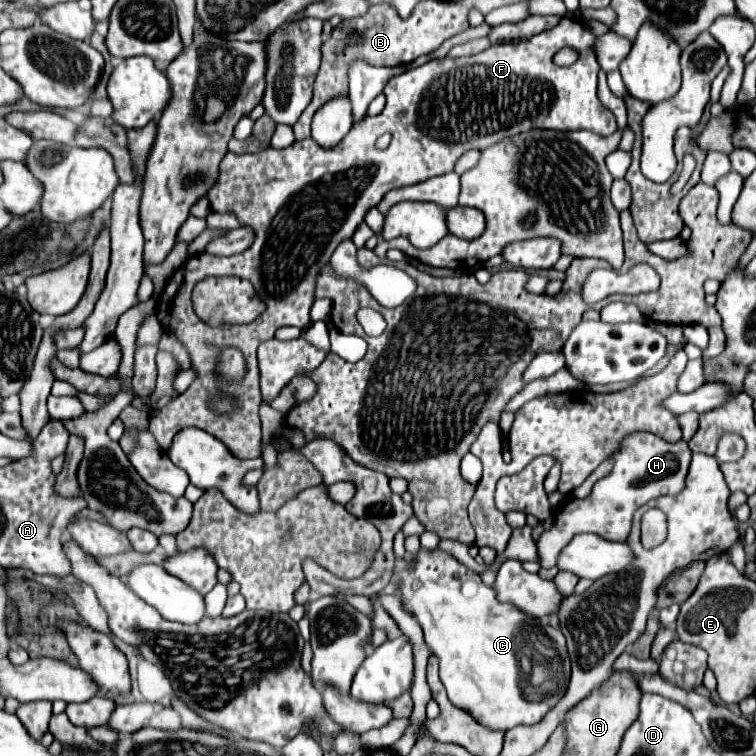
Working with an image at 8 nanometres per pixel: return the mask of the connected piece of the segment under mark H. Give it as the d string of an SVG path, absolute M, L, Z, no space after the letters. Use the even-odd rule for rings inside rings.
M636 432L628 436L620 452L612 456L614 470L606 478L598 480L586 498L568 500L554 512L554 526L536 540L538 564L542 568L556 566L558 554L564 548L564 544L568 544L572 536L580 532L592 532L612 542L624 542L628 538L632 514L636 508L664 494L674 496L684 488L690 456L692 452L684 440L670 444L648 432Z

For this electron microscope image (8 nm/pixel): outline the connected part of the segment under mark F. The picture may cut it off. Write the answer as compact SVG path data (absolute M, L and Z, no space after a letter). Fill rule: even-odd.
M564 18L558 26L544 30L528 40L518 42L502 42L496 44L476 56L466 58L442 58L442 60L430 60L424 66L406 70L400 76L394 76L386 88L386 108L378 116L362 118L358 124L352 126L352 130L346 134L346 138L334 148L324 150L320 148L312 138L306 138L302 142L294 142L292 146L284 150L276 148L264 148L256 154L232 154L228 152L220 164L220 176L216 184L212 186L212 192L208 192L208 200L214 212L234 212L238 220L244 226L250 226L256 234L254 244L244 250L242 254L234 254L228 258L214 256L214 254L196 254L190 256L182 270L176 270L160 296L158 302L158 320L164 330L170 330L178 336L178 340L188 348L192 356L192 366L198 370L198 380L180 394L174 402L164 406L156 418L150 420L150 432L158 440L158 444L168 450L172 444L172 438L186 426L196 426L206 430L208 434L216 436L224 446L236 456L236 458L252 458L252 454L260 454L260 388L258 388L258 362L256 362L256 348L260 342L274 338L274 332L280 326L296 326L304 328L310 324L310 306L314 302L314 278L322 270L322 266L328 264L332 252L336 246L354 234L358 224L364 220L364 214L376 206L382 196L394 188L402 188L408 184L418 184L422 180L428 180L432 176L440 176L454 170L456 160L468 152L468 150L484 150L498 140L512 138L528 128L544 128L544 130L592 130L600 136L610 136L616 132L616 118L610 110L606 110L598 96L596 96L596 76L598 76L598 62L592 52L596 42L596 36L592 36L582 22ZM564 48L576 48L580 58L568 66L560 68L552 62L552 56ZM400 112L406 112L404 116L398 116ZM390 132L392 142L386 150L376 148L376 140L380 134ZM210 276L238 276L246 278L254 284L260 298L266 302L266 310L260 318L256 318L250 324L220 324L212 328L204 320L200 320L192 306L192 290L194 286ZM210 344L236 344L246 360L246 374L244 384L228 384L228 392L220 390L224 394L236 396L240 400L240 408L232 414L218 416L210 412L208 408L208 396L216 394L216 380L212 380L212 364L216 364L216 352L212 352Z

